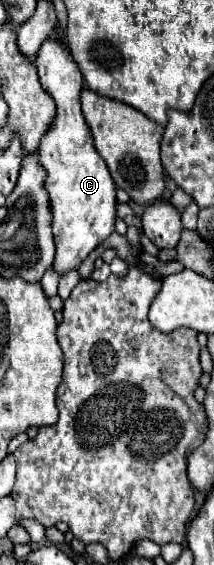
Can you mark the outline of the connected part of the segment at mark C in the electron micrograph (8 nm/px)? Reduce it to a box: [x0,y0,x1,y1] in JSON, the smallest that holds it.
[36,34,116,276]

